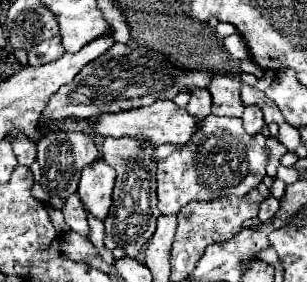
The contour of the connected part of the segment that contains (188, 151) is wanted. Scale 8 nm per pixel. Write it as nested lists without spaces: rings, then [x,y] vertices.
[[[210,115],[200,121],[194,137],[168,159],[158,163],[158,207],[164,215],[174,215],[190,201],[214,201],[218,197],[244,197],[256,189],[266,173],[264,135],[246,133],[242,119]]]

